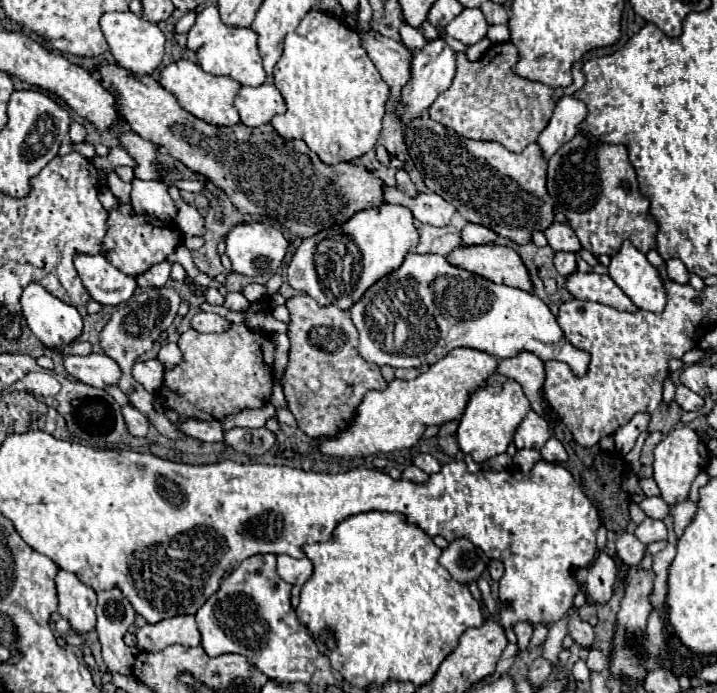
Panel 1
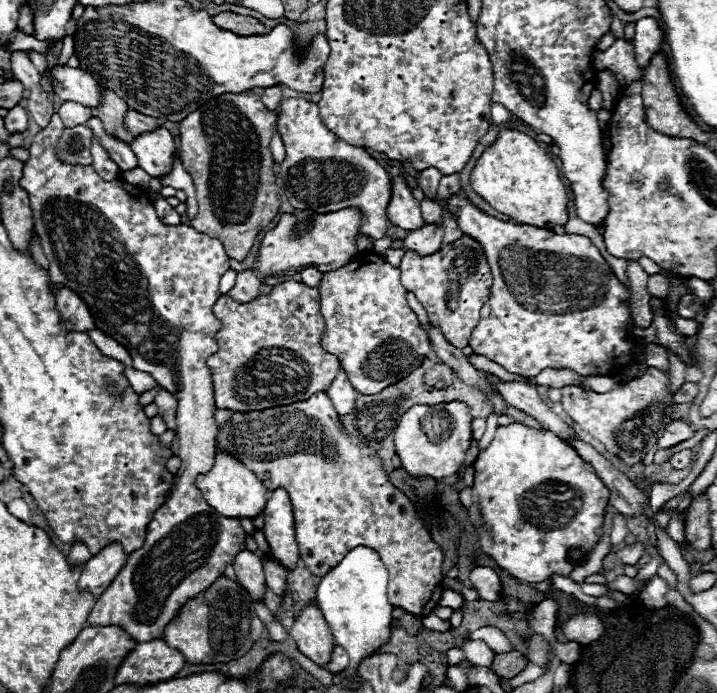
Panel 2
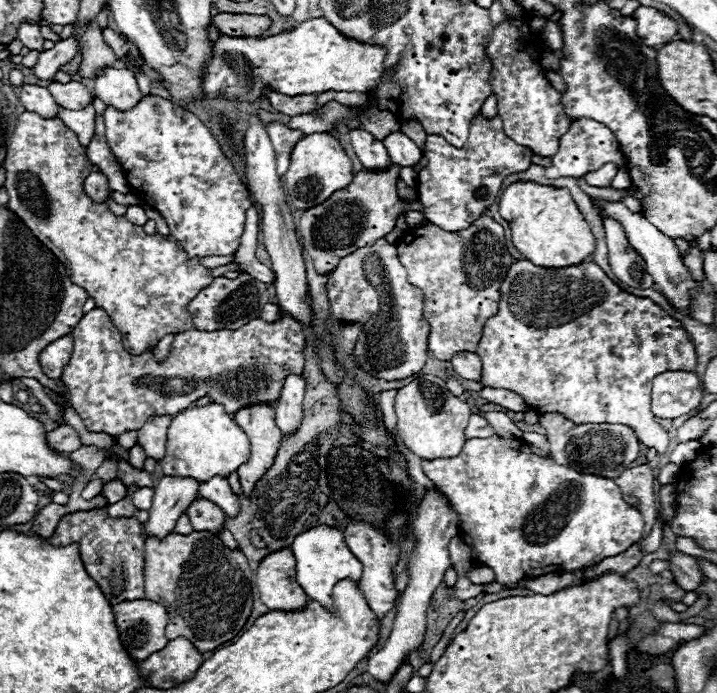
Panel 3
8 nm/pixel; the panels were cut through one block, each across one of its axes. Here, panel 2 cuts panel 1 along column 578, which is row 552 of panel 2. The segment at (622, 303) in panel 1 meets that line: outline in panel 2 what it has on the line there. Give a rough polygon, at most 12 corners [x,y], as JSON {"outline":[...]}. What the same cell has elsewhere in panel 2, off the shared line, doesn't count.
{"outline":[[272,492],[264,534],[274,558],[294,570],[300,552],[288,492]]}

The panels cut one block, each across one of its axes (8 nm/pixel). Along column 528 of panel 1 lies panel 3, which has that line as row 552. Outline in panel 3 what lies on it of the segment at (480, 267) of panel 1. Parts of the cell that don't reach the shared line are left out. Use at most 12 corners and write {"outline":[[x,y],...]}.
{"outline":[[290,548],[266,556],[256,570],[260,600],[270,610],[308,604],[296,582]]}

